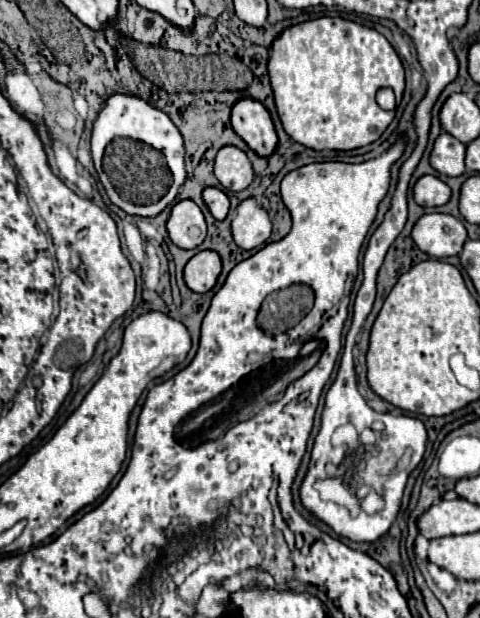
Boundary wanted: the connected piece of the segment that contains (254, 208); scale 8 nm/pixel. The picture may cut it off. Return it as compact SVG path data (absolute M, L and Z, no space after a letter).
M247 197L237 205L231 231L235 243L241 249L257 249L263 247L271 235L271 219L267 211L255 201L255 197Z

